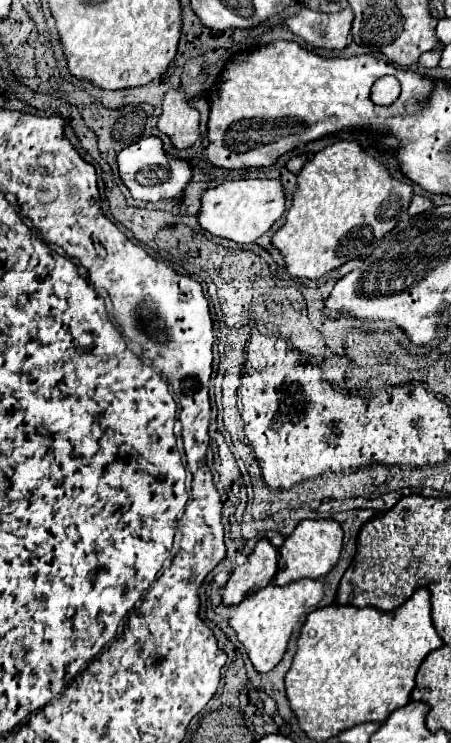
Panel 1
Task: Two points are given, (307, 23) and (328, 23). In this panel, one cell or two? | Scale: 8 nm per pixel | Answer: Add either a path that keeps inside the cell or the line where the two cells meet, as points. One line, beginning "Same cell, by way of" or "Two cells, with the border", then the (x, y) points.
Same cell, by way of (318, 27)

